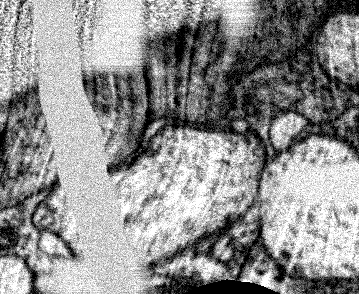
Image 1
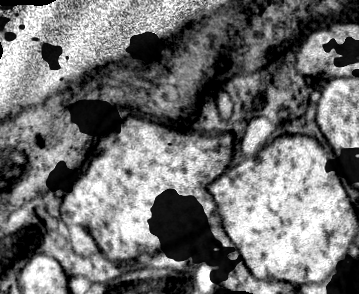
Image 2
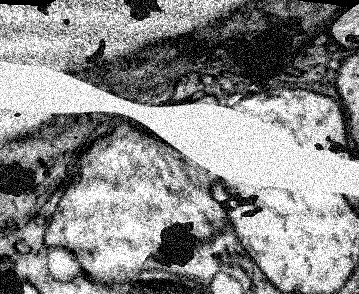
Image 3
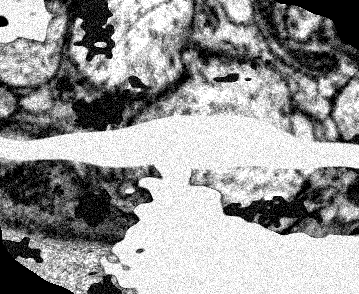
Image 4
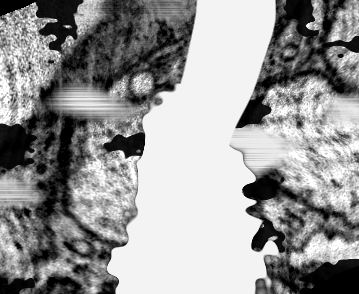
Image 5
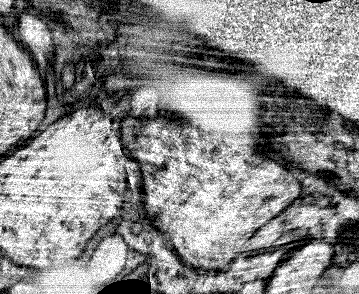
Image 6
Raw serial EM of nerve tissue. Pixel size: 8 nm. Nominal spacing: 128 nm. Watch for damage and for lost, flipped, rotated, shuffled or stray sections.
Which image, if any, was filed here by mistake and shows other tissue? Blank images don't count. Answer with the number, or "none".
none

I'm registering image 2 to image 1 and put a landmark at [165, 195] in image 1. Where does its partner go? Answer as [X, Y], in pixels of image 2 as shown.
[128, 212]

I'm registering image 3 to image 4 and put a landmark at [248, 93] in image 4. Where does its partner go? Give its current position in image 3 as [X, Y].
[134, 238]

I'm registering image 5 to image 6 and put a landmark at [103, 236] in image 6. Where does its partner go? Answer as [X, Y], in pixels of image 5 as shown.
[331, 220]

